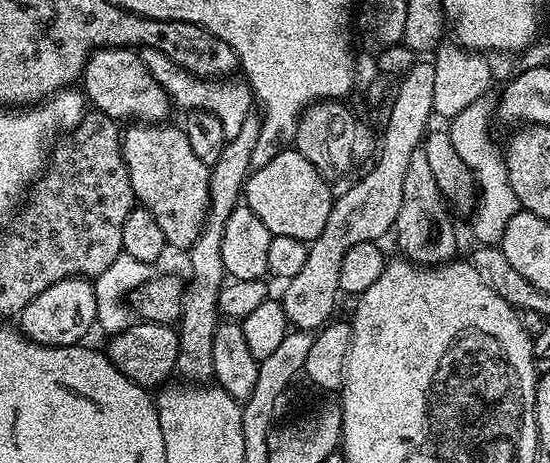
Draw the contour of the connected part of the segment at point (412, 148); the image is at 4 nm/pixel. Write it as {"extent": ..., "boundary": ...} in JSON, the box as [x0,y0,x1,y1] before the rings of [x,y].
{"extent":[280,58,434,332],"boundary":[[[427,58],[414,61],[412,68],[400,79],[393,111],[381,130],[383,136],[379,148],[379,158],[375,166],[359,182],[334,199],[331,213],[327,218],[327,225],[316,240],[310,243],[307,261],[303,264],[302,271],[286,281],[280,304],[294,329],[315,332],[326,325],[332,319],[333,315],[331,314],[337,298],[339,299],[341,289],[339,284],[340,265],[348,249],[353,248],[357,243],[380,241],[381,236],[386,233],[389,234],[394,229],[396,218],[401,210],[405,173],[407,173],[411,158],[420,147],[428,131],[427,124],[430,118],[433,118],[434,66],[434,61]]]}

